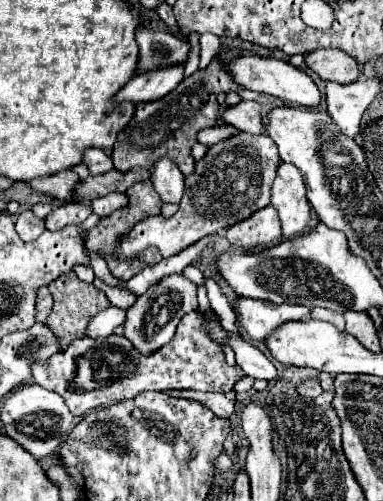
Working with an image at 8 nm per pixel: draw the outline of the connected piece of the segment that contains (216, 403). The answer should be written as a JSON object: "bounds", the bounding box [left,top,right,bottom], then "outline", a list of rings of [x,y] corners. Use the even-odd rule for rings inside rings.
{"bounds":[166,390,236,418],"outline":[[[172,390],[166,392],[174,398],[188,398],[188,400],[196,400],[202,406],[206,406],[208,410],[212,410],[218,418],[230,418],[234,412],[234,400],[236,400],[236,392],[230,390],[226,394],[204,394],[204,392],[188,392],[188,390]]]}

